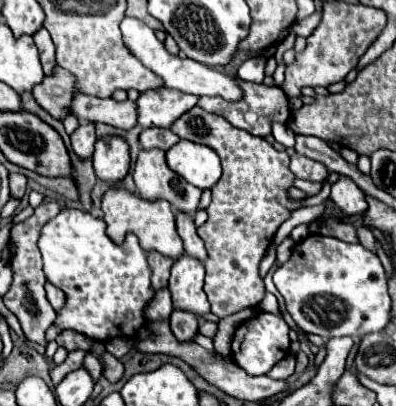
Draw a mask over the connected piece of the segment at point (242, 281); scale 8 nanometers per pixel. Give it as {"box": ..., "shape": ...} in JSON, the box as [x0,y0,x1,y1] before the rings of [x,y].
{"box":[170,107,302,317],"shape":[[[192,107],[192,111],[188,111],[180,119],[176,119],[170,129],[176,135],[180,135],[182,139],[188,139],[188,141],[194,141],[200,145],[208,145],[210,149],[214,149],[218,153],[218,157],[222,161],[222,177],[212,187],[212,203],[206,209],[208,221],[202,227],[198,227],[198,235],[202,237],[202,241],[206,245],[206,253],[208,253],[208,259],[204,261],[204,267],[206,267],[204,291],[210,301],[210,311],[216,317],[228,317],[240,309],[256,307],[262,301],[264,291],[266,291],[264,281],[258,275],[258,263],[264,257],[268,245],[272,243],[272,237],[276,235],[278,227],[290,217],[290,213],[294,209],[302,207],[298,201],[294,201],[288,195],[288,189],[294,185],[294,175],[288,167],[290,157],[286,151],[276,151],[266,139],[254,137],[248,131],[236,129],[220,115],[206,113],[200,107]]]}

